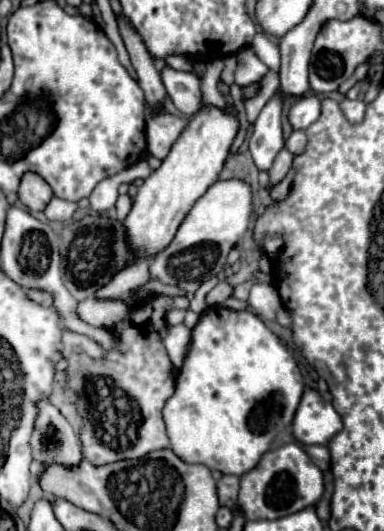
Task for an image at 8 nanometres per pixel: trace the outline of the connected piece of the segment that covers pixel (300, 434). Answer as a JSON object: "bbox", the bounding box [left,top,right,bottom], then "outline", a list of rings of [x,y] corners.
{"bbox":[294,389,342,445],"outline":[[[306,389],[294,415],[294,437],[304,445],[326,445],[340,429],[342,419],[332,403],[324,401],[318,391]]]}

